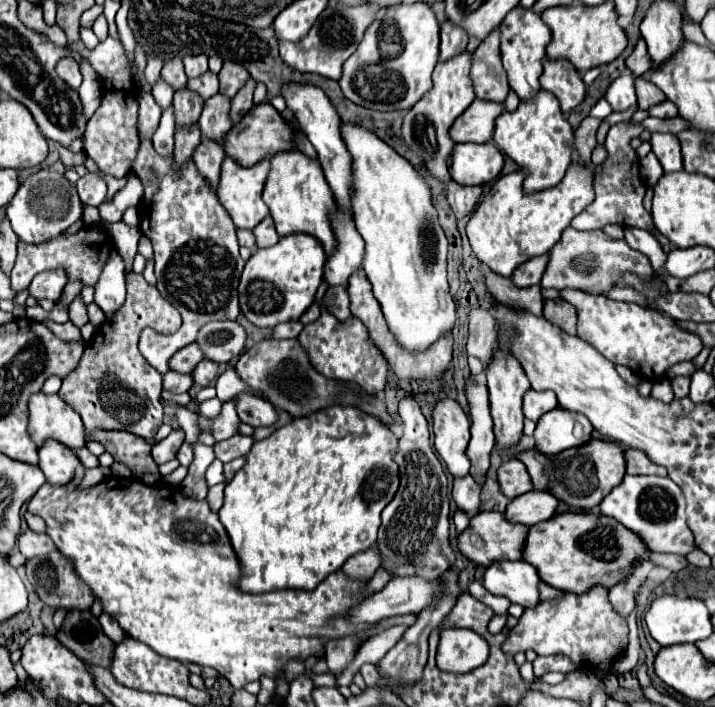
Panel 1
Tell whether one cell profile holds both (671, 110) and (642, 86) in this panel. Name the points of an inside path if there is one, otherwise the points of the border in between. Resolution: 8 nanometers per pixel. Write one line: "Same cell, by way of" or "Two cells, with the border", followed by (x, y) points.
Two cells, with the border (647, 111), (649, 110), (649, 107), (652, 107), (653, 105), (657, 105), (657, 103), (662, 103), (663, 101), (667, 100)

